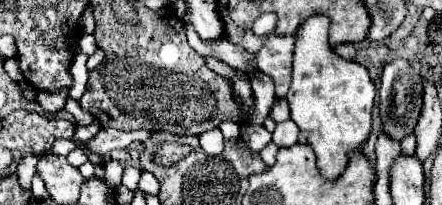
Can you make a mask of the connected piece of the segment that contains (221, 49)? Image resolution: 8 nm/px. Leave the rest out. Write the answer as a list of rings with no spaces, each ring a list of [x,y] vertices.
[[[186,25],[187,41],[190,47],[196,49],[202,57],[216,57],[230,67],[242,69],[242,71],[258,71],[258,65],[254,65],[254,53],[242,49],[242,45],[234,45],[226,39],[200,39],[198,33],[192,29],[192,25]]]

